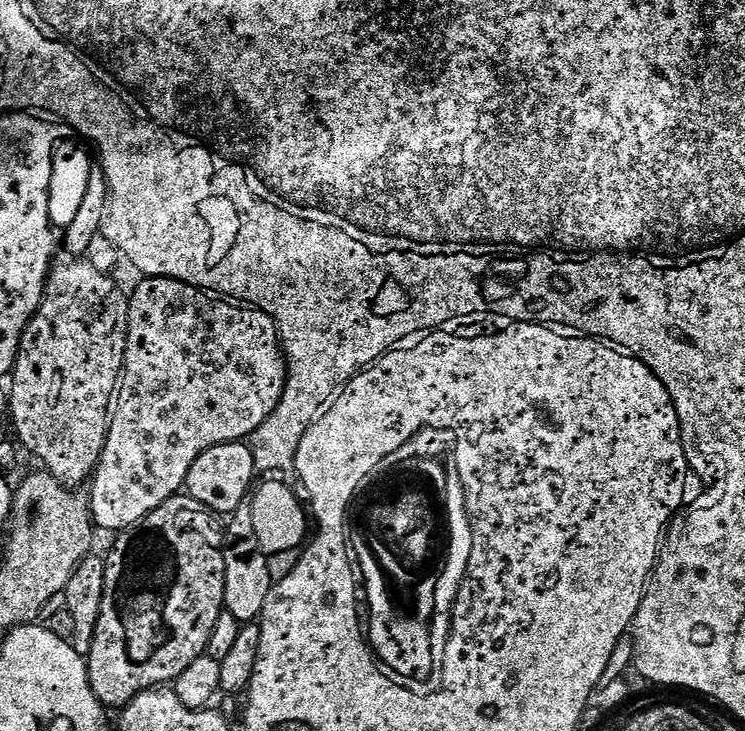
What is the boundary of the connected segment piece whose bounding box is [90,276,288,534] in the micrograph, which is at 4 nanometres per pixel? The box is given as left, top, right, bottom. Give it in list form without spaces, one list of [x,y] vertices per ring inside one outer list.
[[[154,276],[151,278],[141,279],[141,284],[136,289],[130,292],[129,299],[129,332],[128,341],[126,342],[126,350],[124,351],[124,371],[122,379],[118,385],[118,397],[115,399],[114,407],[110,412],[110,419],[108,421],[108,437],[106,438],[106,446],[100,455],[100,461],[96,467],[94,475],[90,480],[90,489],[92,488],[92,504],[90,500],[90,519],[97,529],[105,528],[106,531],[112,532],[111,534],[119,534],[125,528],[132,528],[142,518],[146,518],[146,514],[150,514],[154,510],[158,510],[158,506],[162,506],[172,496],[177,495],[187,485],[188,475],[190,474],[190,466],[194,466],[194,462],[198,462],[200,455],[206,450],[210,450],[214,446],[222,446],[223,444],[234,444],[237,442],[244,442],[251,437],[254,430],[258,430],[258,426],[262,426],[262,422],[266,422],[266,418],[270,418],[272,411],[278,406],[278,402],[284,393],[284,383],[288,377],[288,366],[284,363],[284,353],[280,347],[280,337],[276,335],[276,324],[266,313],[261,312],[259,308],[251,306],[241,306],[236,302],[227,302],[222,298],[215,298],[213,295],[199,289],[185,284],[180,280],[169,280],[166,276]]]

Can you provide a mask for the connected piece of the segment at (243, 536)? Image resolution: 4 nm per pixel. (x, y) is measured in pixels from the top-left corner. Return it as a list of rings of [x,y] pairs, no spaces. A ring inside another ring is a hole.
[[[241,506],[231,517],[232,525],[227,532],[224,549],[224,607],[239,622],[259,621],[262,610],[266,606],[266,598],[274,583],[269,557],[259,551],[258,539],[254,536],[251,526],[249,509]],[[232,535],[232,537],[230,536]],[[237,535],[237,536],[236,536]]]

